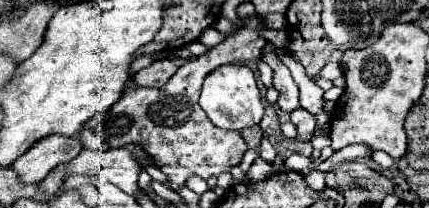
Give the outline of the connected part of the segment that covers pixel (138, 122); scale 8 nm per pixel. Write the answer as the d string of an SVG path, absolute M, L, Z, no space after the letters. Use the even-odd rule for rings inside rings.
M257 16L243 20L247 28L239 30L237 34L225 38L207 56L199 56L191 62L185 62L173 78L163 88L141 88L135 82L129 82L119 98L111 106L109 112L103 112L87 122L87 128L93 132L99 132L101 138L111 146L127 146L127 144L139 144L153 162L163 170L167 176L167 184L171 190L179 192L187 178L199 176L203 180L209 180L211 176L221 176L223 172L229 172L233 166L237 166L247 150L247 144L241 136L241 132L227 132L217 130L209 118L205 118L205 112L199 106L199 94L201 84L205 76L219 66L225 64L243 64L249 60L261 58L261 50L267 44L259 36L261 20ZM129 100L129 102L127 102ZM131 100L141 100L131 102Z

